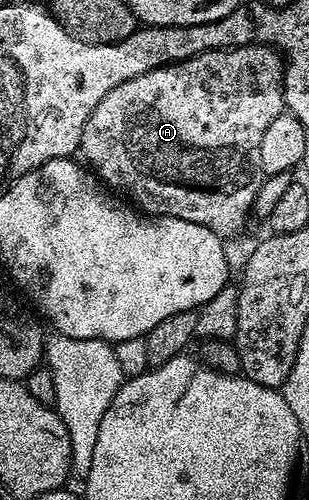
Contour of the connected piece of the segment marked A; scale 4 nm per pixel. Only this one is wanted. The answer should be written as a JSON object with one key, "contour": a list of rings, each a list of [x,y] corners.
{"contour":[[[249,43],[243,47],[224,47],[216,51],[202,51],[190,59],[179,63],[169,63],[167,67],[153,67],[150,71],[140,73],[140,77],[132,77],[132,81],[124,81],[124,85],[116,85],[116,89],[112,89],[112,93],[108,93],[104,101],[96,105],[96,109],[92,109],[92,117],[88,117],[84,125],[81,154],[86,154],[85,162],[89,170],[107,188],[115,192],[123,191],[123,193],[118,193],[125,196],[131,204],[141,208],[143,212],[152,215],[171,215],[177,219],[192,221],[196,225],[204,225],[212,229],[212,233],[223,237],[234,235],[245,225],[246,215],[248,219],[251,214],[256,201],[256,193],[264,178],[260,165],[260,141],[264,137],[264,129],[268,129],[268,125],[272,125],[272,121],[276,121],[276,117],[284,113],[286,98],[282,92],[283,70],[283,56],[275,48],[264,43]]]}

